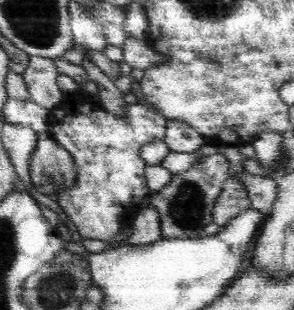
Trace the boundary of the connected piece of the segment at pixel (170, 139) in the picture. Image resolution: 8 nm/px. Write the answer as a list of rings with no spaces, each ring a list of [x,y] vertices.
[[[169,120],[164,142],[173,152],[197,152],[207,145],[206,139],[195,131],[189,124],[181,121]]]

